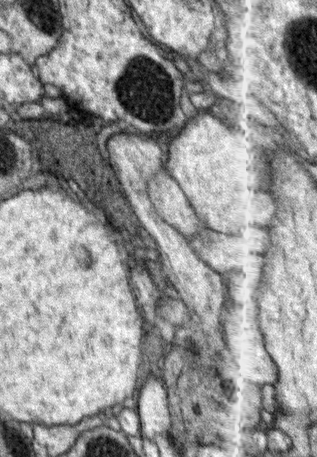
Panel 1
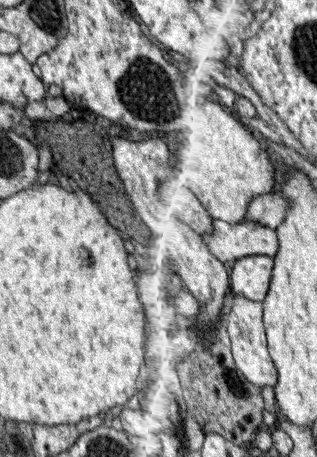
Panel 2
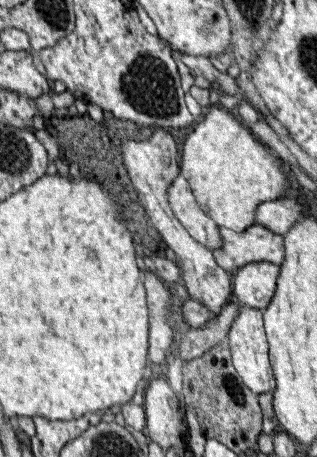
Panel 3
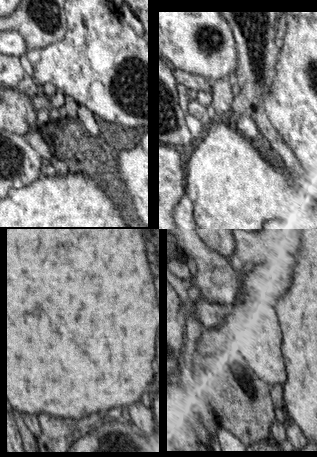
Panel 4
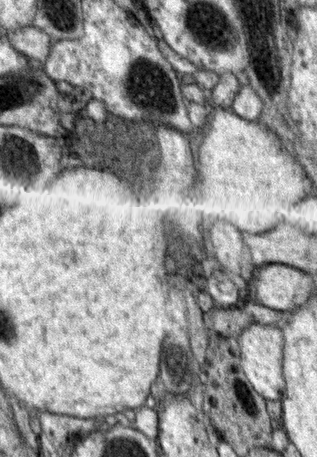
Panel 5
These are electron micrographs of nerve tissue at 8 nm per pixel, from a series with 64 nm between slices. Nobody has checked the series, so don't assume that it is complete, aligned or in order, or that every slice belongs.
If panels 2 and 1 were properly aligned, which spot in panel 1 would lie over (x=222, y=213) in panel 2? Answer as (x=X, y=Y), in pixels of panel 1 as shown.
(x=221, y=225)

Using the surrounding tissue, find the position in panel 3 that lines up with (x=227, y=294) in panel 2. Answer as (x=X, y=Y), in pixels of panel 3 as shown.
(x=226, y=300)

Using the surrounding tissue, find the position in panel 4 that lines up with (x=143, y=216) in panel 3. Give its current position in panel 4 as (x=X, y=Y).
(x=130, y=218)

